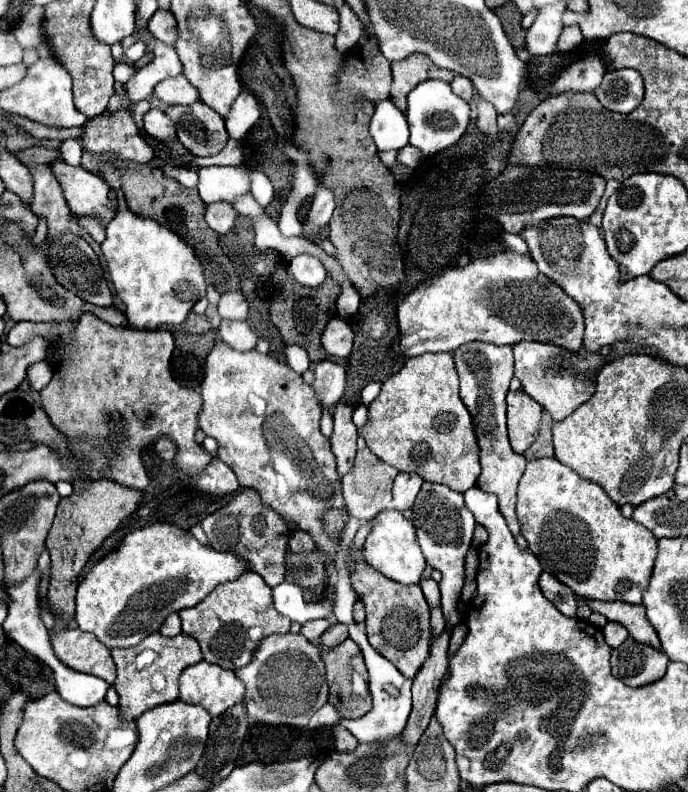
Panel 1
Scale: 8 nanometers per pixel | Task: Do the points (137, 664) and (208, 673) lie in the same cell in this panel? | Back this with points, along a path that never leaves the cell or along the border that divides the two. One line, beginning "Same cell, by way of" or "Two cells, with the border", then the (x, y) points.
Two cells, with the border (180, 698), (179, 679), (181, 673), (187, 667), (196, 665), (199, 661), (203, 660)

